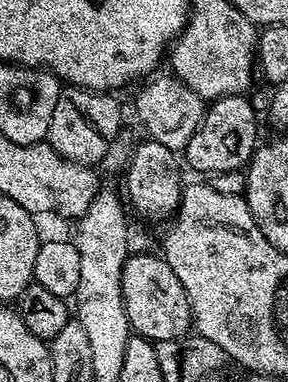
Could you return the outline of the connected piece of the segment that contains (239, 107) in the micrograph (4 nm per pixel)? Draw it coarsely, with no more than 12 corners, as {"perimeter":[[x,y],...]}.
{"perimeter":[[246,94],[204,110],[187,163],[200,176],[243,171],[259,139]]}

